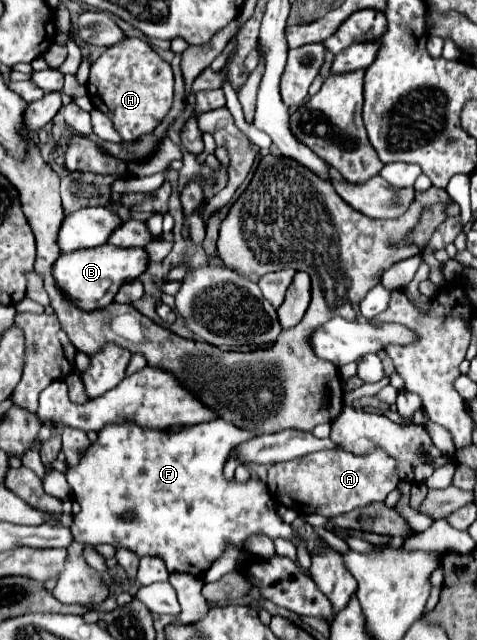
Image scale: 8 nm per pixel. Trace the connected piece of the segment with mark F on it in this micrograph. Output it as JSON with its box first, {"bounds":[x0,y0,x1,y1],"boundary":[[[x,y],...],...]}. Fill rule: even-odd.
{"bounds":[52,419,298,607],"boundary":[[[224,419],[184,427],[176,433],[148,427],[140,429],[140,425],[134,423],[104,425],[98,431],[98,439],[90,443],[78,465],[66,469],[72,497],[80,503],[82,511],[74,517],[74,523],[70,527],[74,543],[70,543],[70,547],[66,549],[66,565],[58,577],[56,589],[52,591],[54,597],[62,603],[80,603],[86,607],[98,605],[108,597],[108,587],[104,579],[84,559],[84,549],[90,545],[110,544],[116,549],[125,547],[138,557],[160,557],[166,563],[168,573],[190,573],[194,577],[204,575],[230,545],[236,549],[244,549],[244,543],[252,535],[266,535],[272,541],[282,537],[298,545],[298,535],[292,525],[284,523],[276,509],[268,507],[272,495],[266,483],[262,483],[260,479],[238,483],[236,479],[228,481],[224,477],[226,455],[230,455],[230,451],[238,443],[254,437],[254,431],[234,427]]]}

